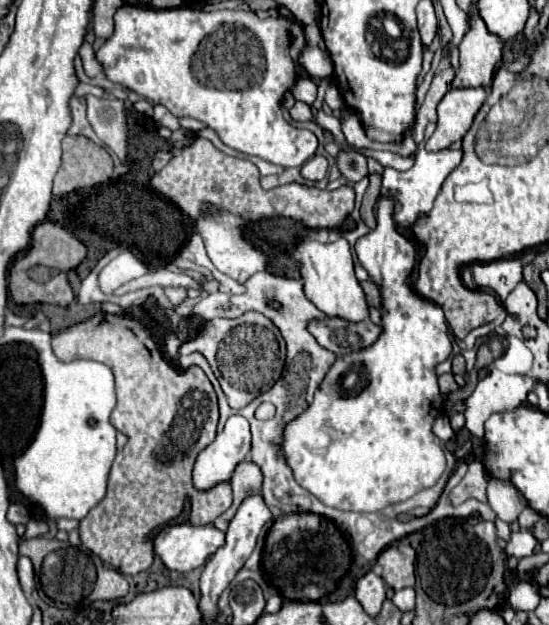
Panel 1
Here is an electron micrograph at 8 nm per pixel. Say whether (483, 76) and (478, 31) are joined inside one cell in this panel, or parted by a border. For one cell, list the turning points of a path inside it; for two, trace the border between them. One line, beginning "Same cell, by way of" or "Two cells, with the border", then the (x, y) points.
Same cell, by way of (486, 54)

